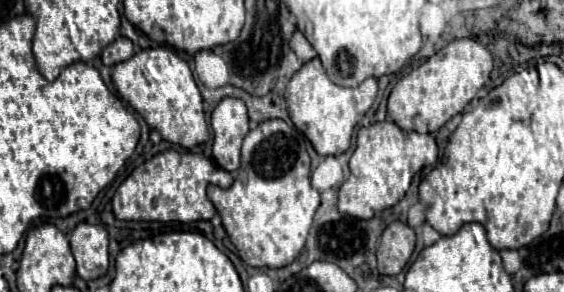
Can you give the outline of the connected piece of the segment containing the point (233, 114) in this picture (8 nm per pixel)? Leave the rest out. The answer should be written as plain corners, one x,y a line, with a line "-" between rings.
224,97
212,111
212,160
226,171
240,167
240,145
248,133
248,113
244,101

